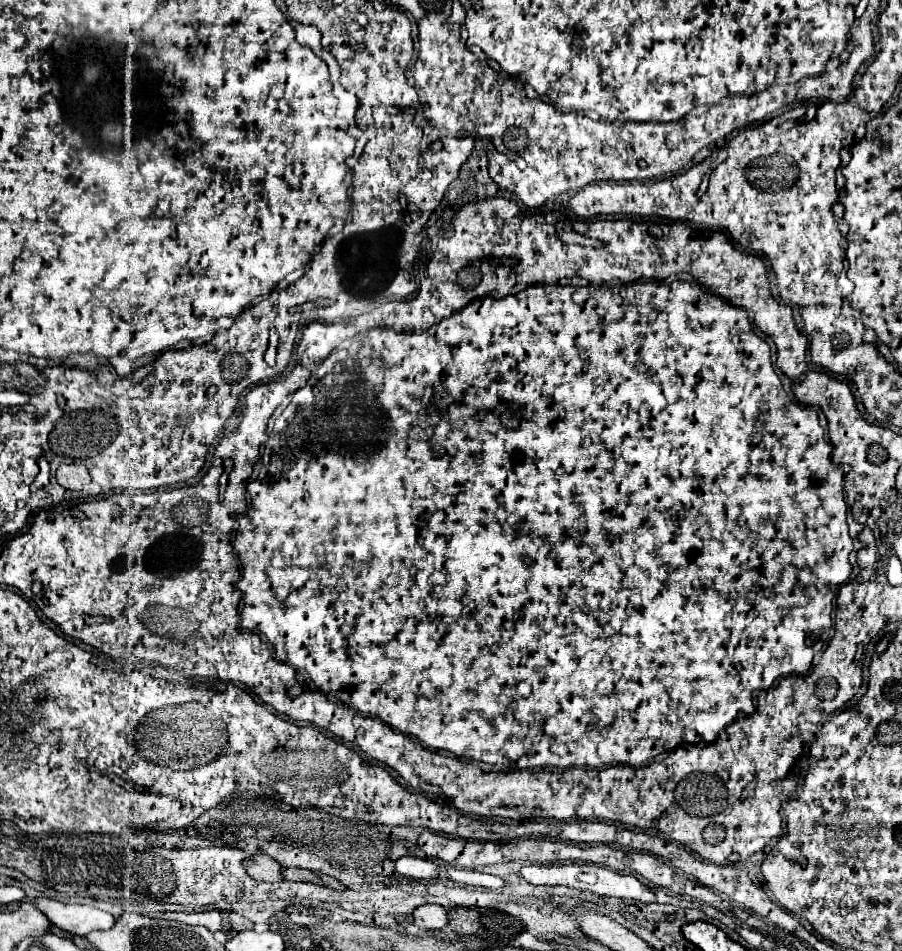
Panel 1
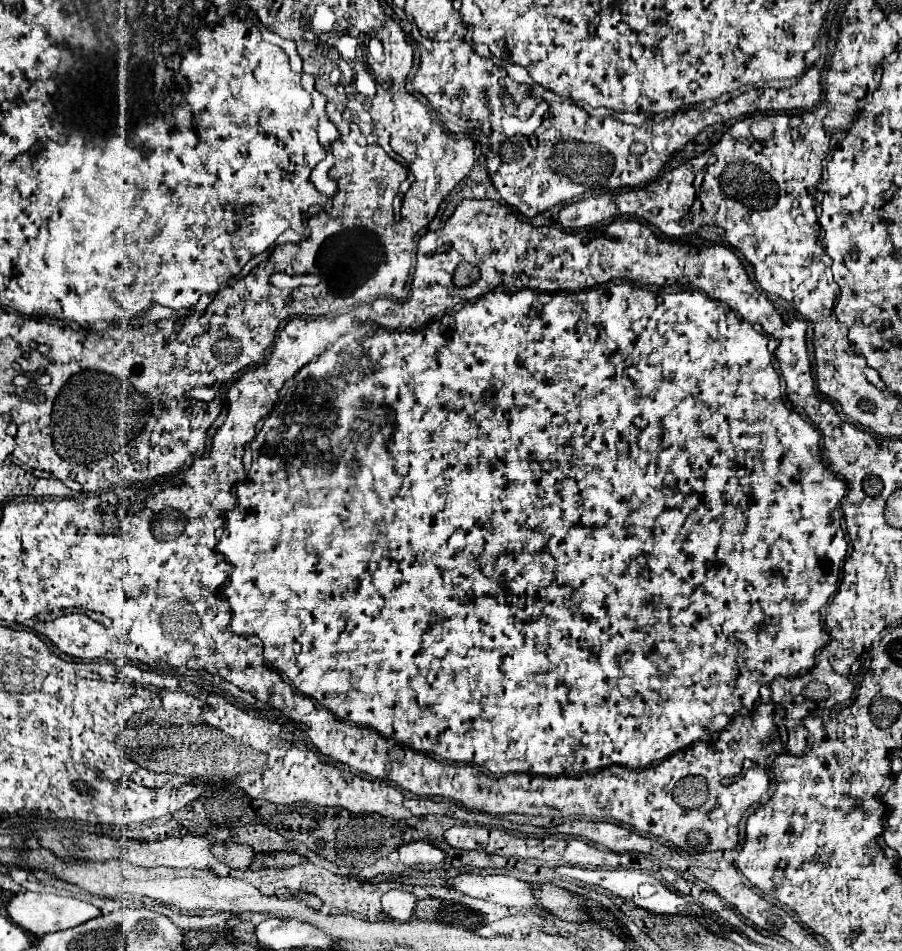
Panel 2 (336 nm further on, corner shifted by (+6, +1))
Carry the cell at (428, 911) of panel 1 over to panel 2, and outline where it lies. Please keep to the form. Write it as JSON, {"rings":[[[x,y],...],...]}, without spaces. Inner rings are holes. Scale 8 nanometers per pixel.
{"rings":[[[394,889],[394,891],[388,891],[388,893],[382,897],[382,909],[384,909],[384,913],[390,915],[392,919],[404,923],[404,921],[412,919],[416,901],[418,901],[416,895],[408,893],[408,891]]]}

